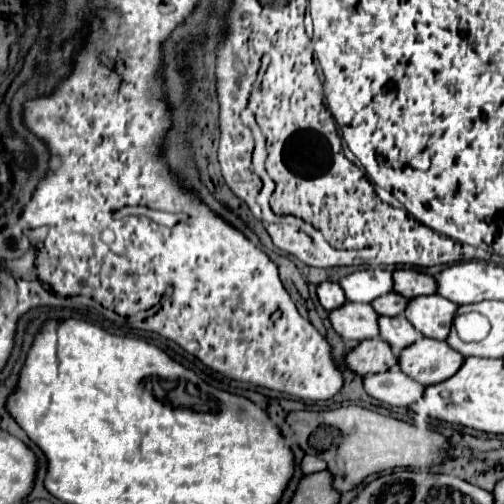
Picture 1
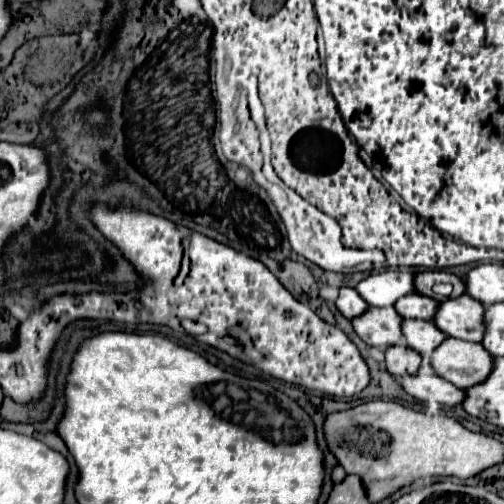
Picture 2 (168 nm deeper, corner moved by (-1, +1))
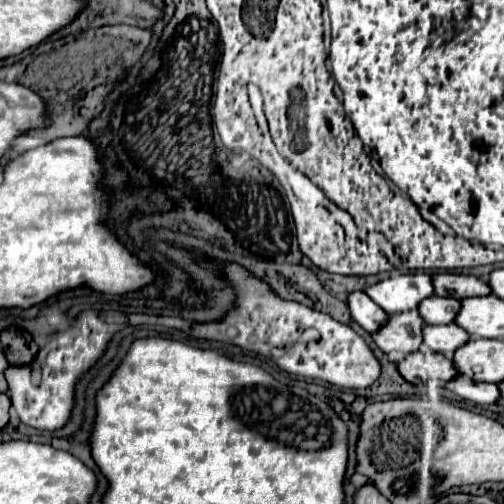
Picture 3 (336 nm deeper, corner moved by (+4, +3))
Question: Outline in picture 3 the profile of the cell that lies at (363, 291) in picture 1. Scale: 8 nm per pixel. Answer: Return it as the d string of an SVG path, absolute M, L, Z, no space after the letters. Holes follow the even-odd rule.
M426 272L400 274L370 286L366 294L388 314L398 314L416 310L424 298L434 296L434 284L432 276Z

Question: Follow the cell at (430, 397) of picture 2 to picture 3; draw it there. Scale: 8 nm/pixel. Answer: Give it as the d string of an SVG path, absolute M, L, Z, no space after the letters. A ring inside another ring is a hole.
M458 376L446 384L454 394L462 396L464 400L470 400L474 404L494 404L500 398L498 384L486 384L486 382L474 382L466 376Z

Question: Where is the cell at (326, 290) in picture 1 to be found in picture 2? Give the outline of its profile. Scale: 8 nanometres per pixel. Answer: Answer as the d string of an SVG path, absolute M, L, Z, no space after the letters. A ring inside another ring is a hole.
M343 286L339 290L339 296L335 300L335 306L337 310L345 316L345 318L355 318L359 316L363 310L367 310L367 302L355 292L355 288L349 288L349 286Z

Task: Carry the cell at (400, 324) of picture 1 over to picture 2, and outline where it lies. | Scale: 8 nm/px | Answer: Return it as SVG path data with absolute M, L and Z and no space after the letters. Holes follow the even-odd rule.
M405 318L401 322L401 332L403 332L407 346L419 354L431 352L431 348L437 348L445 340L445 336L439 332L439 328L435 328L435 324L427 322L427 320Z

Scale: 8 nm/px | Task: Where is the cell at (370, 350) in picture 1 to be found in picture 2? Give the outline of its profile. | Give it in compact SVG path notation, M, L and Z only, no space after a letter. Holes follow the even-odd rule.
M389 346L385 350L385 368L393 376L415 374L423 364L423 358L417 352L411 352L407 346Z

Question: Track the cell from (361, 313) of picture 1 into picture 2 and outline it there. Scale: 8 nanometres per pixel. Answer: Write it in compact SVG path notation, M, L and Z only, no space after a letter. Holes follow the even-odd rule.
M369 306L361 316L351 318L351 324L365 344L375 348L387 348L391 344L403 342L403 336L399 332L399 320L401 316L391 306L387 308Z

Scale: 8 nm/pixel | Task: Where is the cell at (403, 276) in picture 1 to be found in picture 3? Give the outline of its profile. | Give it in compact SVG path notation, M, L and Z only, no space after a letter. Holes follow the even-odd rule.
M442 272L442 274L432 276L432 282L434 282L434 288L436 288L438 296L454 296L454 298L462 300L462 298L492 294L492 288L488 286L488 282L482 282L476 276Z

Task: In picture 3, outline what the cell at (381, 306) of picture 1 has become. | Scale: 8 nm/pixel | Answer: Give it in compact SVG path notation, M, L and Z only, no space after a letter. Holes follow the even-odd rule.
M434 296L434 298L428 298L426 302L422 302L422 306L418 306L418 310L428 324L452 324L458 316L460 300Z

